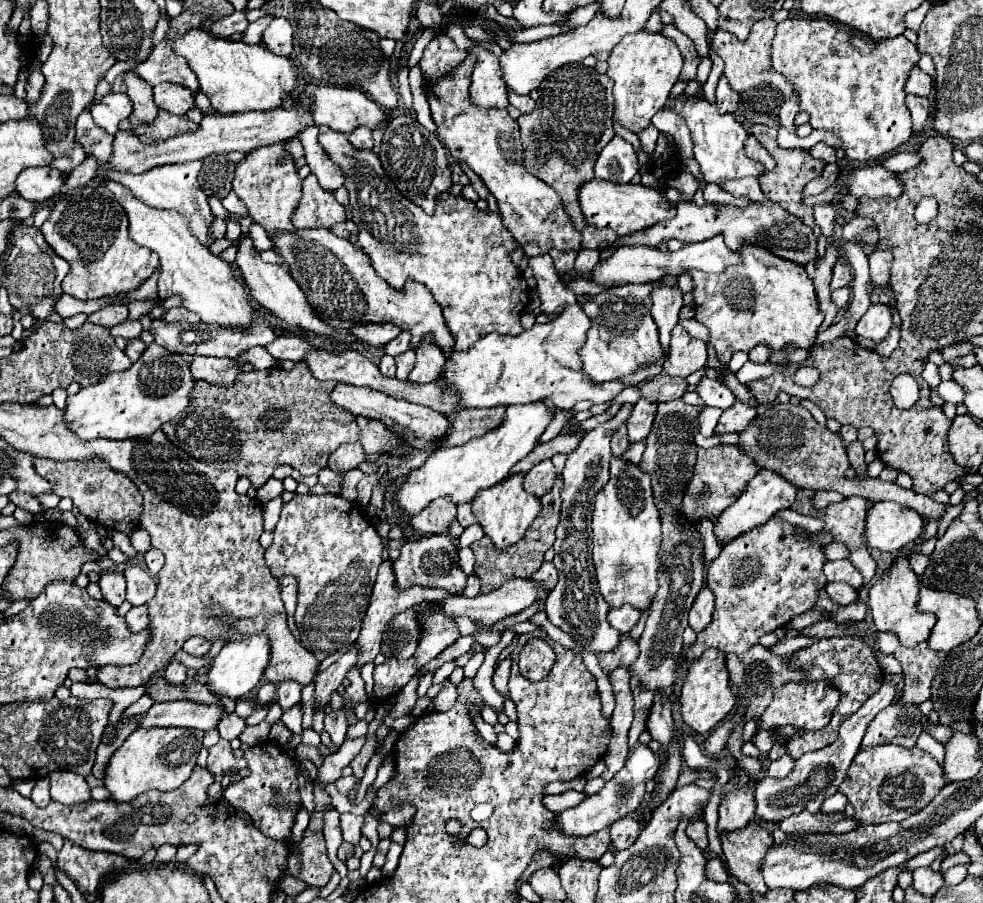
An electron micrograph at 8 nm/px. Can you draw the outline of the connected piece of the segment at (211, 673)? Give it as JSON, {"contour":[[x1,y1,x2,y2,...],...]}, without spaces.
{"contour":[[264,633,242,637,238,641,230,641,220,651,220,655,216,655,214,663,208,669,208,679,210,679,208,687,210,687,210,691,224,693,230,699,240,699,260,683,264,669,268,667,268,661,270,661,270,645,268,645,268,637]]}

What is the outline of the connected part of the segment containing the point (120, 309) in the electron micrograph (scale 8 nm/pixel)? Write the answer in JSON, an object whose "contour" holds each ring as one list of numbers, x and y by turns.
{"contour":[[108,305,108,307,88,315,90,323,96,323,96,325,102,325,108,329,114,325,120,325,124,319,128,319,128,307,126,305]]}

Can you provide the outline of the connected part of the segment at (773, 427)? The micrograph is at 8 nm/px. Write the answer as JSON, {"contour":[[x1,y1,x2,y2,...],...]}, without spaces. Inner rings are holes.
{"contour":[[778,403,774,411,766,411,764,415,756,417,750,427,746,427,740,433,740,445,738,445,746,455,758,455,754,461,758,461,760,467,776,471,782,475,786,481,790,481,798,489,832,489,842,493,844,497,850,495,860,495,870,501,896,501,900,505,906,505,914,511,918,511,924,519,940,519,942,513,946,511,946,505,932,501,926,495,918,495,910,489,902,489,896,483,886,483,880,479,848,479,844,477,848,465,846,457,846,447,840,435,828,431,828,427,820,427,810,411,806,411,802,405,782,405]]}

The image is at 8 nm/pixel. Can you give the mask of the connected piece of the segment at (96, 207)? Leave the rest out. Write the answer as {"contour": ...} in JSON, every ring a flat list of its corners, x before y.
{"contour":[[78,187,72,195,64,195,52,209,50,219,40,227,46,243,54,249,56,255,68,261,70,271,62,281,62,291,76,297,76,299,100,299,120,293,130,293,138,289,156,269,158,269,158,255,146,247,134,245,128,237,128,221,122,205,114,201,114,195,104,187]]}

